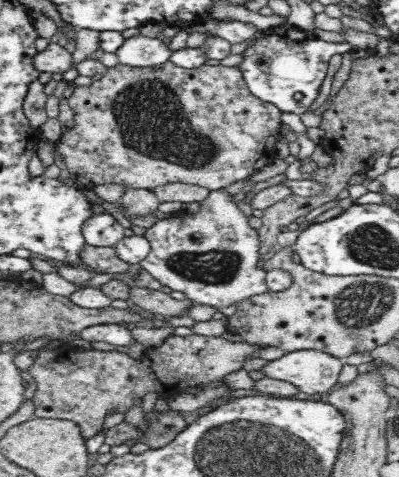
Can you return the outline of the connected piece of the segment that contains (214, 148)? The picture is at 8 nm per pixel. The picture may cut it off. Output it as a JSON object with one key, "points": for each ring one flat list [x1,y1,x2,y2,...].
{"points":[[170,61,155,67,130,67,129,65,117,64,107,68,103,73,103,77,93,81,90,85,76,85,67,100,75,113,73,117,74,127,62,134,55,143,55,150,62,155,62,159,64,159,64,163,72,177,89,186,115,183,116,185,124,185,127,188,153,190,161,185,177,183,197,185,210,191,224,190,231,183,250,178,262,167,270,165,276,157,276,148,274,147,280,136,281,111,275,105,259,100,249,90,241,70,236,66,227,67,221,64,210,66,204,64,196,69,184,69]]}

